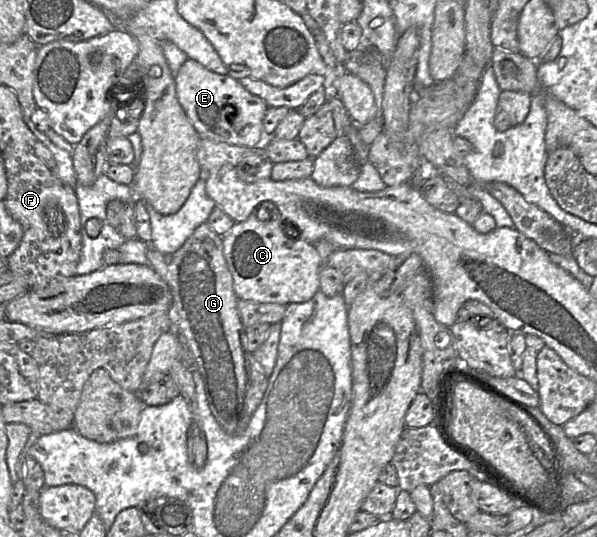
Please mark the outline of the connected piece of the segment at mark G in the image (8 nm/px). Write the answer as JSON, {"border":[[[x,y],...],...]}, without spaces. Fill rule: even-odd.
{"border":[[[208,222],[198,226],[185,243],[174,253],[165,254],[149,244],[148,264],[168,284],[173,302],[171,312],[175,319],[176,333],[193,358],[195,368],[200,372],[210,410],[229,435],[243,433],[253,413],[260,405],[268,386],[268,378],[253,353],[247,350],[246,329],[238,311],[238,297],[233,288],[233,277],[223,253],[223,238],[212,230]]]}

